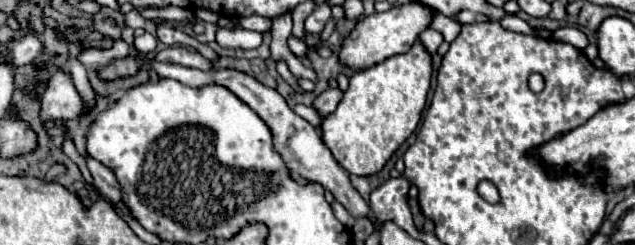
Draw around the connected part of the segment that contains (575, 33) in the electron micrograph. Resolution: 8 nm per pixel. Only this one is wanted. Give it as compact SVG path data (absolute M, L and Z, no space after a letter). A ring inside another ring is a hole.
M565 26L565 28L555 30L553 38L559 40L559 42L569 42L569 44L573 44L579 50L585 50L585 46L589 44L587 36L579 28L575 28L575 26Z

